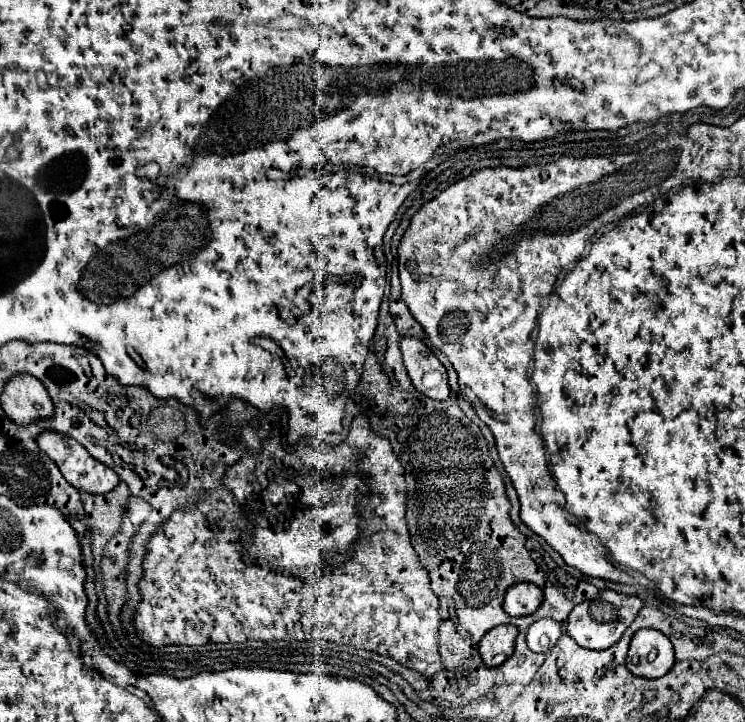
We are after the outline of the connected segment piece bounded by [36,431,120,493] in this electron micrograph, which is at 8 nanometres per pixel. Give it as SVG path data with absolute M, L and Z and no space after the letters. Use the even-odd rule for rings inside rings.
M42 431L38 437L36 437L36 443L38 443L38 449L42 453L46 453L60 469L60 473L64 475L64 479L68 483L72 483L78 491L86 491L86 493L108 493L112 491L116 485L118 485L118 475L106 467L104 463L96 461L76 439L72 439L70 435L64 435L64 433L56 433L56 431Z

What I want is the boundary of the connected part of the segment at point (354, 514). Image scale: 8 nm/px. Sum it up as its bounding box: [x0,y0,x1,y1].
[132,415,444,681]

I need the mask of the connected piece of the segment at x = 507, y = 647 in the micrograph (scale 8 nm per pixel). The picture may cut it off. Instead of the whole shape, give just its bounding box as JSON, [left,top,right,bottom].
[480,625,518,665]

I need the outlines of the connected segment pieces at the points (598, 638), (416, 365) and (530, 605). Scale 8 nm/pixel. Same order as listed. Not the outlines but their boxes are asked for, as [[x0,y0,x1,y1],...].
[[566,589,644,649],[400,337,448,399],[504,583,544,617]]

